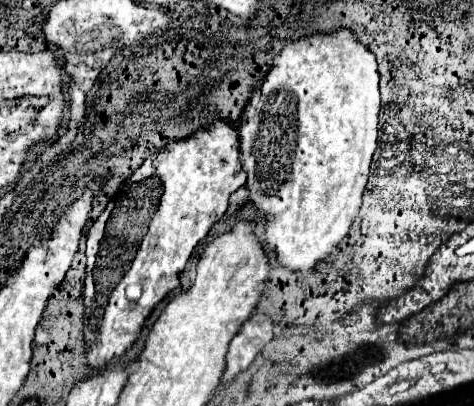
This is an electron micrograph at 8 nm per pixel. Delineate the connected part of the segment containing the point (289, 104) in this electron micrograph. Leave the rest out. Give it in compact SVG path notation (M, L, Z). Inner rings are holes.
M349 28L315 32L287 44L271 64L273 68L243 110L239 124L241 160L247 172L249 200L271 216L265 228L267 244L285 268L307 278L315 274L321 258L335 252L361 208L361 194L377 148L379 72L375 54Z

